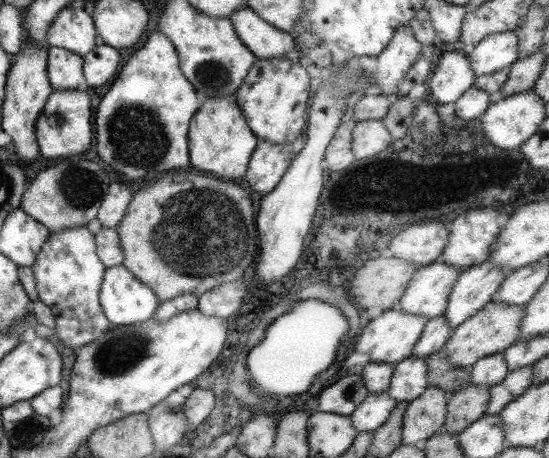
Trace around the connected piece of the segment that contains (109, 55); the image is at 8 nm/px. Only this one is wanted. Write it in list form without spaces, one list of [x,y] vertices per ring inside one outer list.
[[[96,45],[82,57],[84,87],[99,87],[111,79],[119,67],[117,51],[108,45]]]

